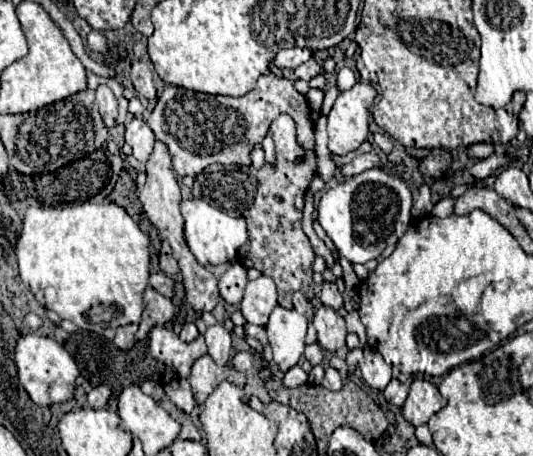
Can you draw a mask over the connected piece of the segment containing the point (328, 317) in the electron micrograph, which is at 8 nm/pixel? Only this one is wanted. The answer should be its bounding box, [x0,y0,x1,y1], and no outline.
[314,307,346,353]

